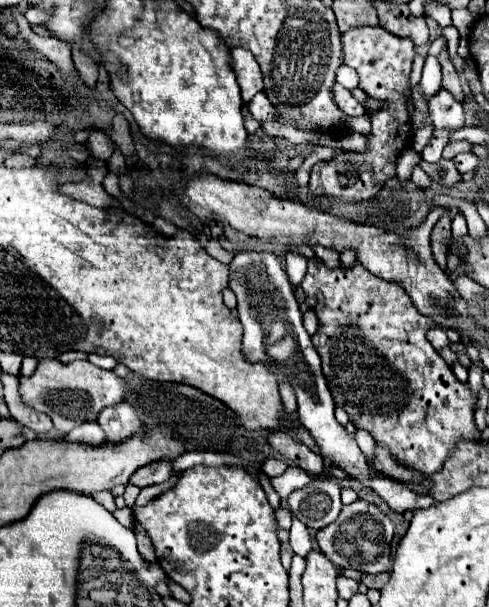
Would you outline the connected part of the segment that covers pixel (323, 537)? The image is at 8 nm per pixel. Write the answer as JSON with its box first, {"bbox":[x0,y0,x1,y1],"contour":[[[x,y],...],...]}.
{"bbox":[317,500,395,574],"contour":[[[355,500],[345,506],[335,520],[327,528],[317,532],[317,542],[321,552],[339,568],[355,568],[363,574],[381,574],[389,570],[391,556],[391,540],[393,540],[395,524],[375,506],[365,500]]]}

